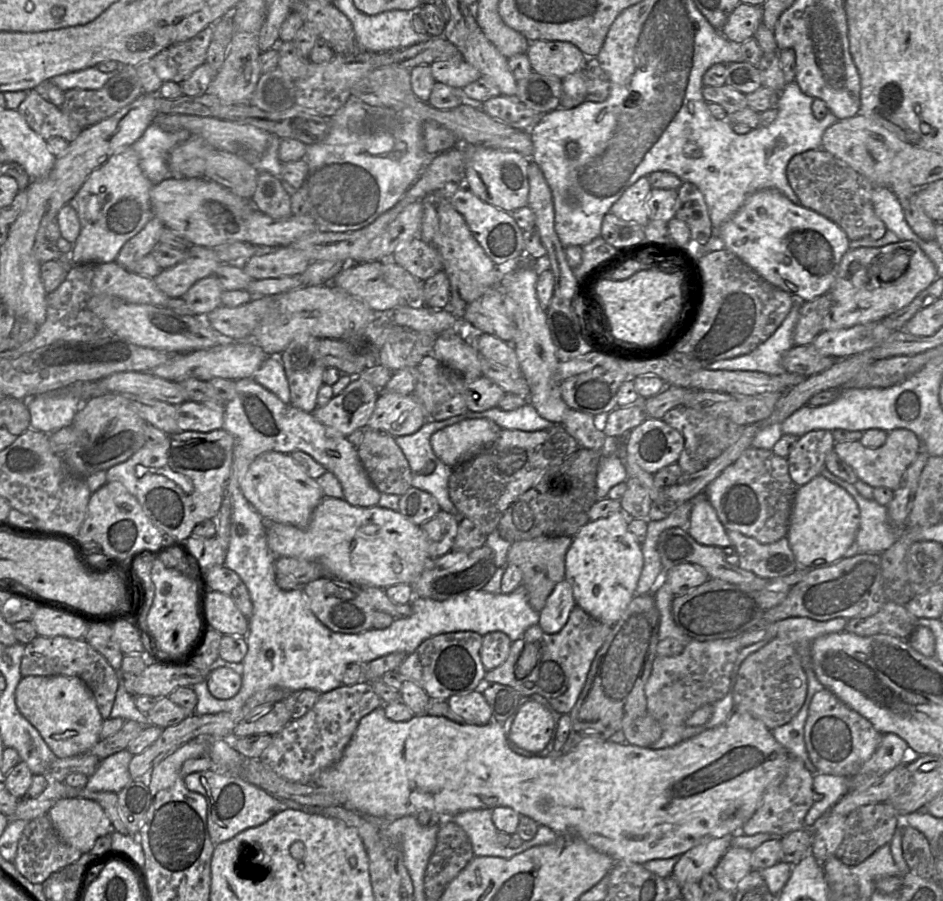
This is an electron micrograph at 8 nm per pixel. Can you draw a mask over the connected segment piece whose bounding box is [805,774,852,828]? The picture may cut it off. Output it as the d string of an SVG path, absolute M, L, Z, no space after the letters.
M815 774L813 791L815 794L821 795L822 798L821 800L814 801L805 816L805 828L813 826L818 818L827 813L836 802L851 790L850 777Z

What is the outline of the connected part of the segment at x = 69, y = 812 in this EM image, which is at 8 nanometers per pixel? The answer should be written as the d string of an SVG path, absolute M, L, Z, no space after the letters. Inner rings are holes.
M63 798L47 814L62 841L82 854L89 853L98 838L115 831L104 809L91 799Z

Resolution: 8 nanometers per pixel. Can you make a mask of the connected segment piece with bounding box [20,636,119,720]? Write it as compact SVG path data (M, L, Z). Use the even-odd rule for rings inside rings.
M37 636L25 645L20 664L22 677L26 676L76 676L83 680L92 691L101 717L106 720L110 713L119 686L117 672L103 655L91 647L85 639L73 639L64 636Z

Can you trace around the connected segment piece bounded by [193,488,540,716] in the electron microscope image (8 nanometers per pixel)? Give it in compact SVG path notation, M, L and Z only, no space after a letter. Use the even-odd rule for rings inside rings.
M236 488L232 493L230 540L223 566L239 575L248 589L253 606L252 615L248 619L247 653L241 664L237 666L242 676L242 686L234 697L221 700L210 693L207 680L195 684L193 690L198 699L195 714L199 716L239 710L256 692L271 687L281 687L289 692L312 689L319 693L326 693L343 685L342 678L348 664L359 663L363 666L394 652L410 655L423 641L439 634L473 631L484 636L490 632L501 631L513 642L520 639L530 626L539 624L540 613L530 606L526 588L521 583L519 587L509 594L488 593L481 589L444 601L415 596L409 603L412 608L411 615L407 618L394 619L393 623L385 629L370 629L358 634L337 633L323 625L313 614L302 588L285 591L277 586L274 569L275 558L267 544L263 518L247 501L241 489ZM238 525L245 526L247 530L245 535L238 535Z

